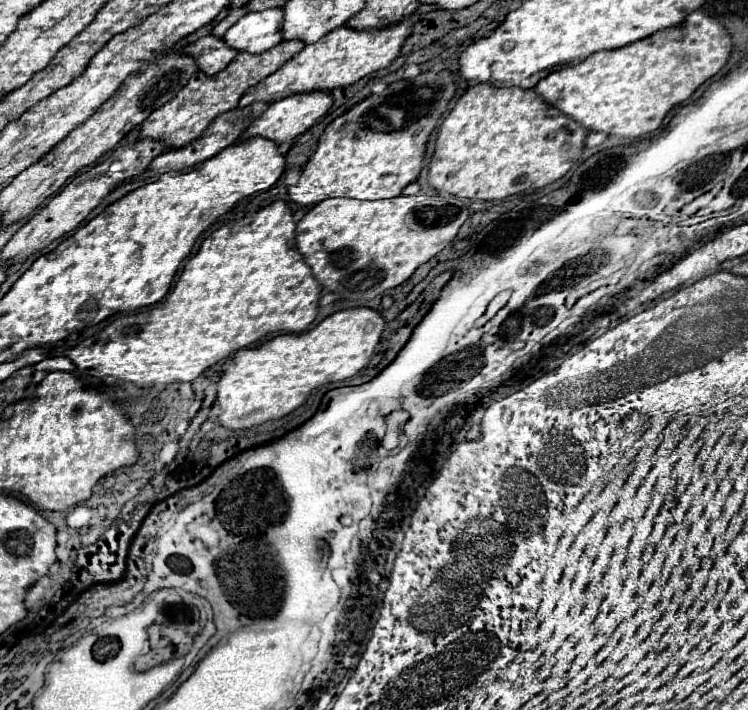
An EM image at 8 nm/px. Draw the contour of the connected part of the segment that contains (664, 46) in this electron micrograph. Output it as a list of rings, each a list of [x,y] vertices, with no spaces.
[[[696,11],[684,21],[684,25],[662,29],[660,33],[654,33],[644,41],[620,49],[600,51],[574,67],[550,73],[534,89],[550,105],[558,107],[564,115],[572,117],[590,131],[602,131],[618,137],[640,137],[644,133],[658,129],[662,119],[674,105],[686,101],[704,81],[714,77],[728,63],[730,53],[732,53],[732,37],[724,29],[724,25],[710,15]]]

